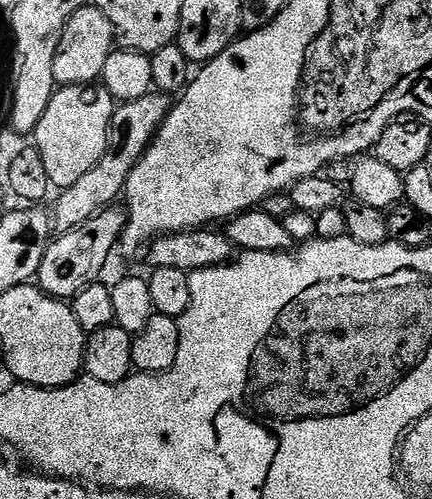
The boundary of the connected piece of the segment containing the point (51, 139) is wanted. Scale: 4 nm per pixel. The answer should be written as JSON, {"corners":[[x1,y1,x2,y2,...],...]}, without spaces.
{"corners":[[102,85,59,87,56,90,49,101,49,109,45,109,45,117,41,117,33,132,33,146,41,153,41,161,45,161,45,173,49,173,52,188,77,185,77,181,105,157,116,106,115,98]]}

